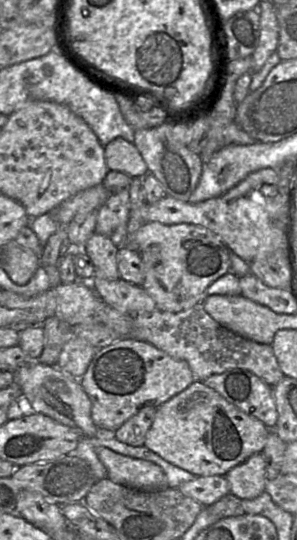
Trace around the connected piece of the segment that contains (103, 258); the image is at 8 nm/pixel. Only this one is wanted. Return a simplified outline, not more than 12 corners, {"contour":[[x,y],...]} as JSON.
{"contour":[[95,232],[82,248],[92,261],[94,276],[120,278],[119,246]]}

